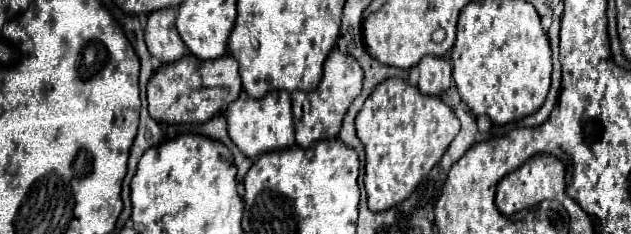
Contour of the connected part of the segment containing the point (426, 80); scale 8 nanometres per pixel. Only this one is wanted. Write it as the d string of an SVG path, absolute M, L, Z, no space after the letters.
M426 55L420 65L420 81L418 87L426 95L442 95L452 87L452 65L446 57Z

